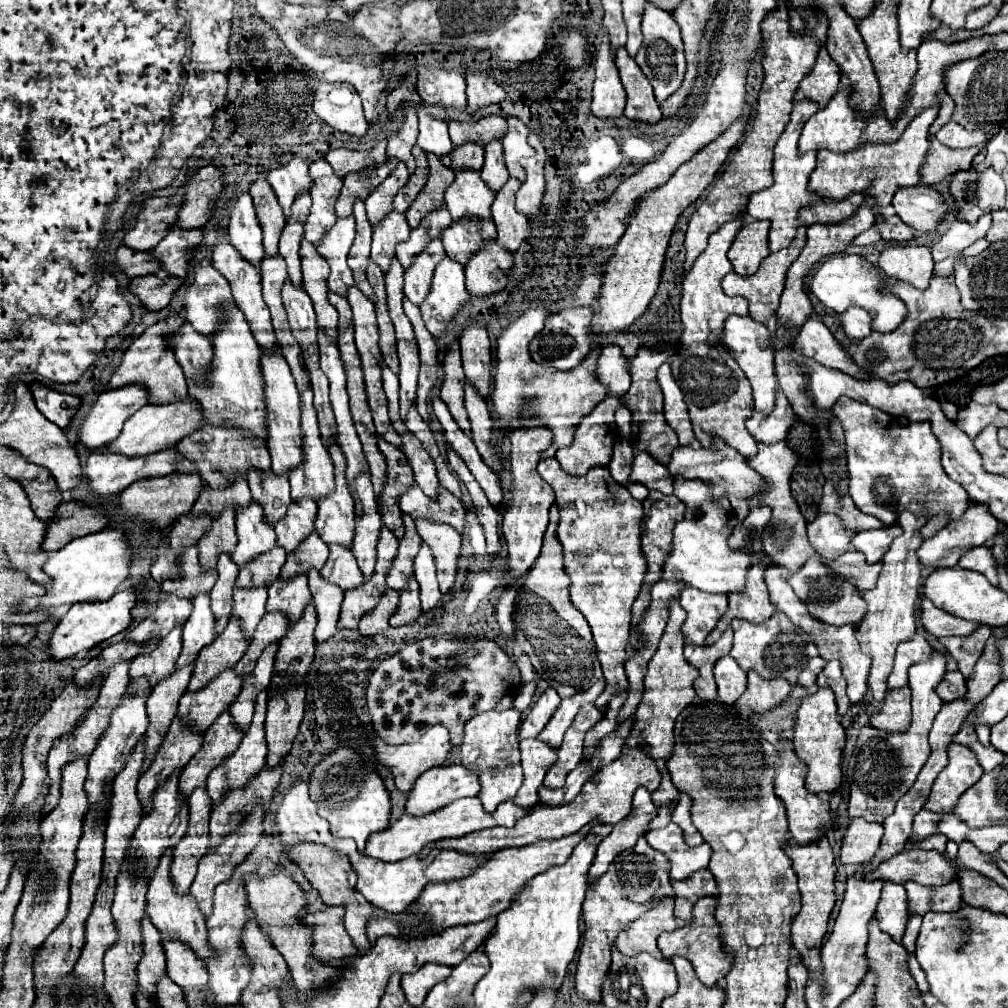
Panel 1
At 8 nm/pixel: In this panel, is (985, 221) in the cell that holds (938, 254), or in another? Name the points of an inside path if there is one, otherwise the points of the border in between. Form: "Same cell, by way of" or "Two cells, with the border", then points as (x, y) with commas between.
Same cell, by way of (961, 239)

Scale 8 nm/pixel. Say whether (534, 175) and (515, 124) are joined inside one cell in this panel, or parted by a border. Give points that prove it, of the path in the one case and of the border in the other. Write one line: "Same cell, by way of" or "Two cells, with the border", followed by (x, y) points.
Two cells, with the border (525, 158), (535, 155), (535, 149), (529, 144), (528, 141), (528, 135), (530, 134), (530, 131)

